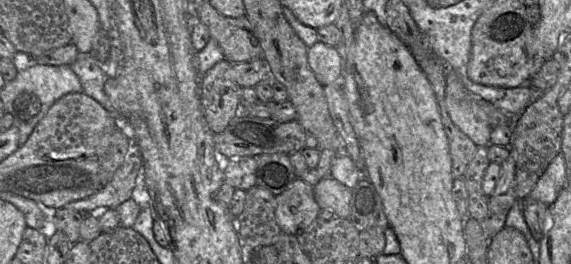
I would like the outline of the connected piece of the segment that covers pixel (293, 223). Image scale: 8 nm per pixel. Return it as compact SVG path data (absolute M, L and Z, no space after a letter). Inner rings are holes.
M300 178L276 195L275 201L276 221L282 232L291 235L308 227L321 210L314 197L314 188Z

